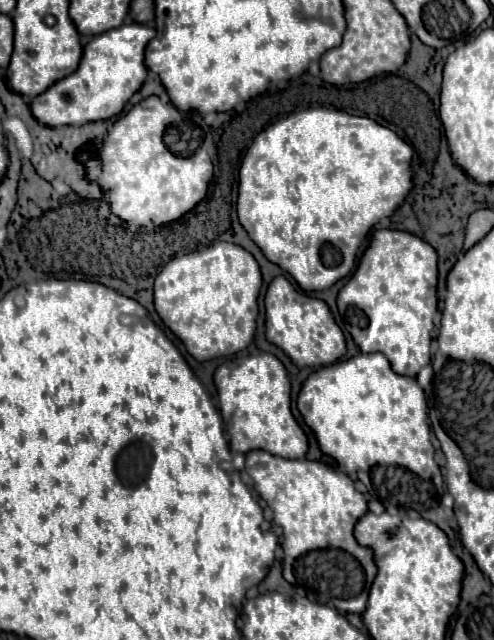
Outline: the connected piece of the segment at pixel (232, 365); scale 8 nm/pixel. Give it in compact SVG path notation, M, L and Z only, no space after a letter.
M274 354L232 358L216 370L214 382L218 388L222 418L230 432L230 448L234 452L246 454L260 448L282 458L306 456L308 436L292 414L288 372Z

